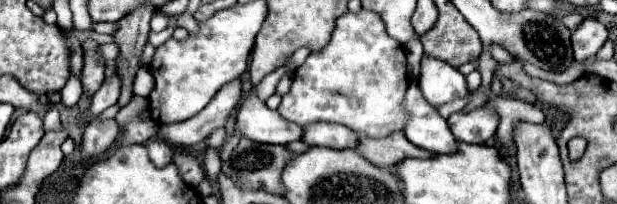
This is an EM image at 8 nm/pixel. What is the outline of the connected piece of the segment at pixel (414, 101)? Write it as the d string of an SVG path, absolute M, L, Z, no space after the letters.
M412 83L406 91L402 107L410 115L408 123L404 125L404 135L412 145L432 153L454 153L456 139L450 133L448 123L422 97L416 83Z

